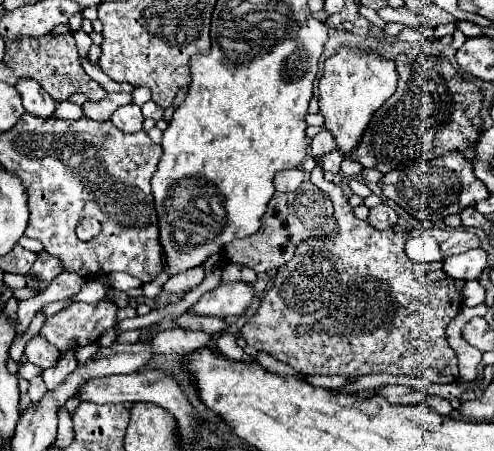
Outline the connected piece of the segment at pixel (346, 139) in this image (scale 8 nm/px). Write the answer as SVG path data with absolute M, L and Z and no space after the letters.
M341 46L335 56L325 60L323 78L319 80L319 114L325 118L325 128L333 134L339 152L345 160L351 160L353 146L361 142L361 134L373 118L375 110L395 92L397 72L391 60L377 54L361 54L355 48Z

